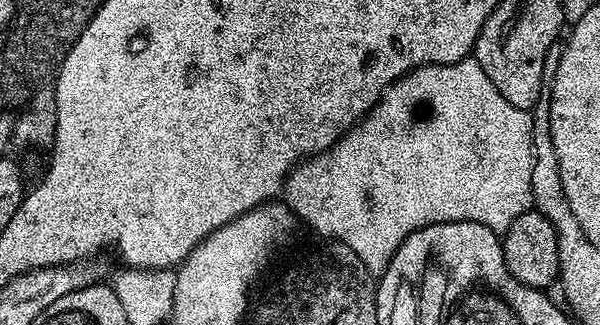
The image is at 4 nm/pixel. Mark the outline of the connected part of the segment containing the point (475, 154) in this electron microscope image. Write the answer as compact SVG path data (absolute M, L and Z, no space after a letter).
M468 57L456 63L445 65L430 63L424 67L415 67L401 76L379 96L374 107L334 145L327 148L326 151L320 151L318 155L310 156L296 163L284 178L281 195L300 224L308 223L317 234L324 235L322 237L324 240L349 245L349 249L353 249L353 253L361 257L365 269L369 269L372 276L378 277L383 274L389 261L393 261L393 253L397 253L401 241L405 241L409 233L422 227L449 221L473 221L493 229L496 233L506 231L509 225L513 225L513 221L517 221L517 217L521 217L521 213L532 210L535 202L531 192L534 160L532 112L517 109L517 105L509 105L509 101L505 101L505 97L497 93L497 85L489 81L485 69L481 69L481 65L474 57Z

